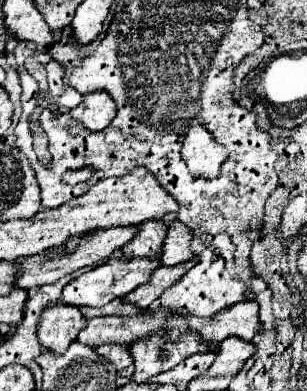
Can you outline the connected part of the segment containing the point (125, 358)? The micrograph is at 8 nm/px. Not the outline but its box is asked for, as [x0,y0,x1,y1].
[95,345,133,371]

